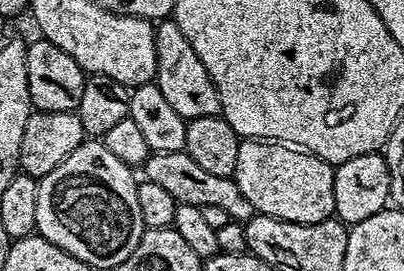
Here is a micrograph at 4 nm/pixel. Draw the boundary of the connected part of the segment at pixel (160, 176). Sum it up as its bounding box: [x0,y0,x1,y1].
[142,150,254,224]

